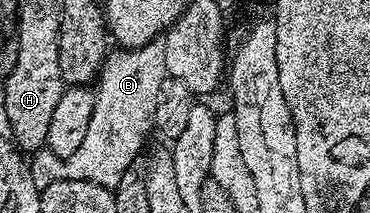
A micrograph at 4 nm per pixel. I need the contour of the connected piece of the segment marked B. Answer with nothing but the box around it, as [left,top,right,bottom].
[28,39,167,191]

